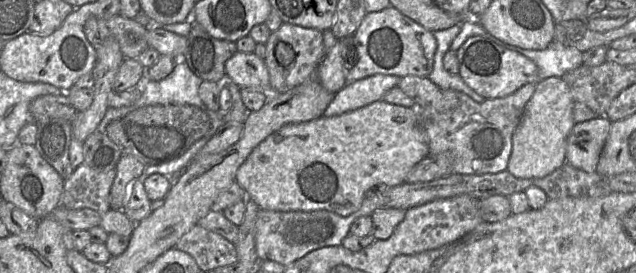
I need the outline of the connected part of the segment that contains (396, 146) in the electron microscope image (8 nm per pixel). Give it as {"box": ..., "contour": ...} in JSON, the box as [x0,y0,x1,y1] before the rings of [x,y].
{"box":[235,99,428,216],"contour":[[[381,99],[341,115],[322,115],[283,126],[254,148],[239,167],[235,182],[243,188],[246,198],[253,200],[260,209],[282,212],[327,210],[348,216],[361,207],[368,191],[405,183],[414,166],[428,155],[428,137],[419,125],[418,109]]]}

